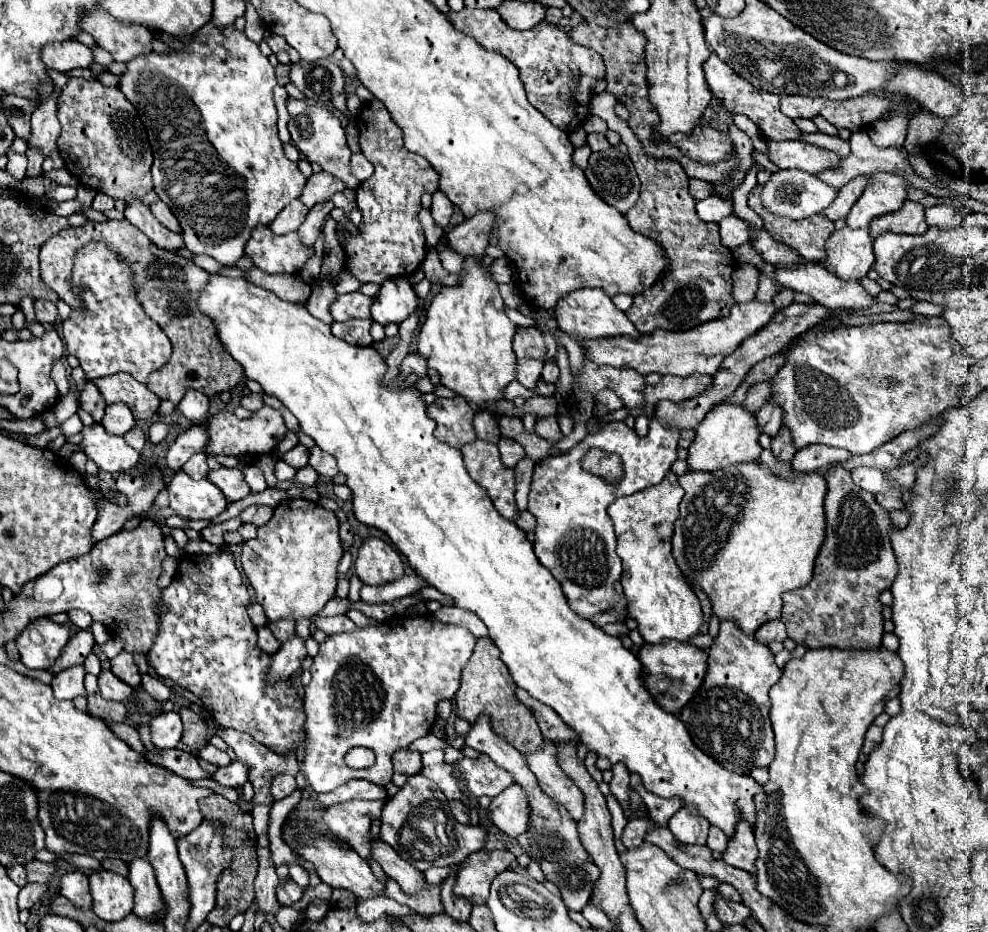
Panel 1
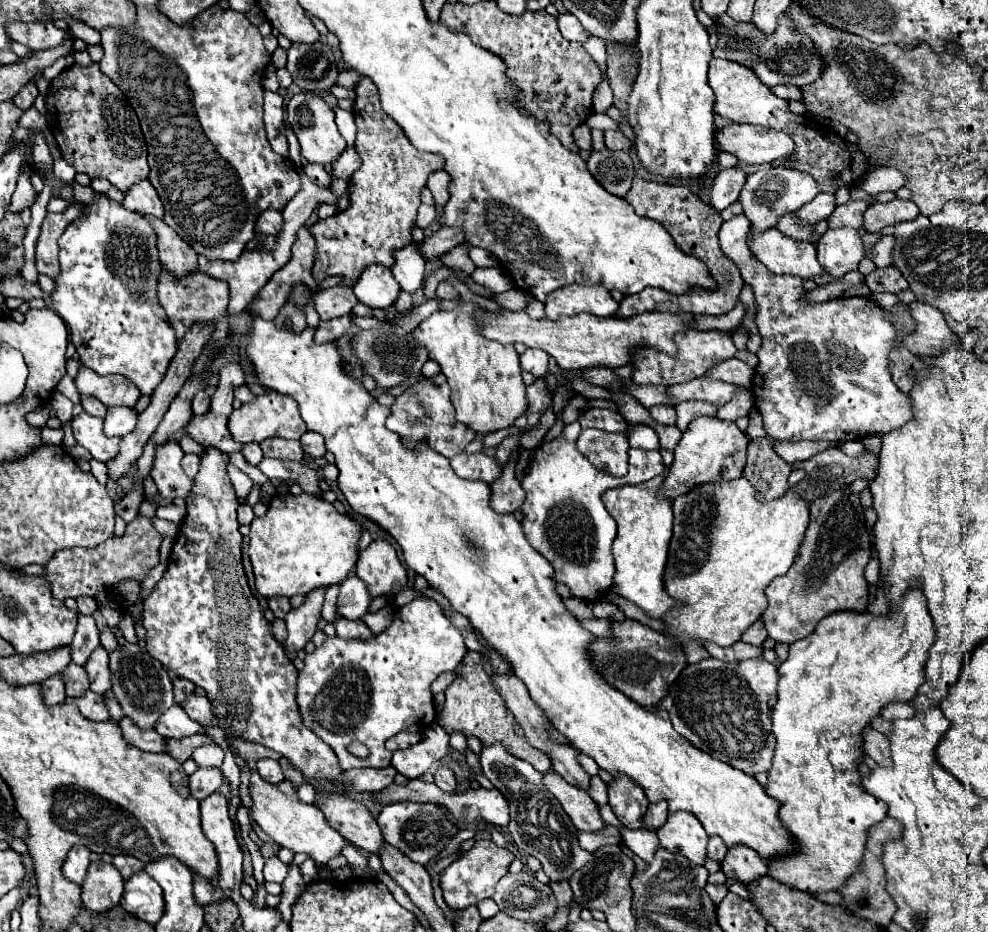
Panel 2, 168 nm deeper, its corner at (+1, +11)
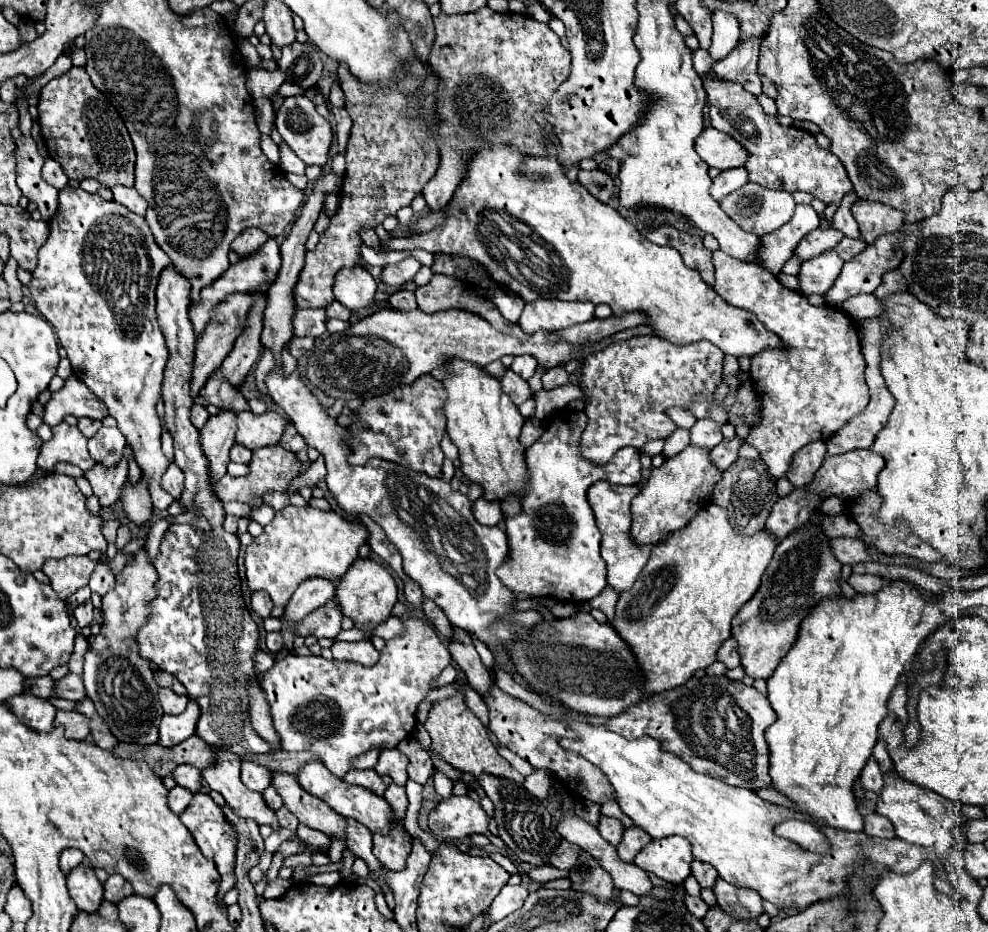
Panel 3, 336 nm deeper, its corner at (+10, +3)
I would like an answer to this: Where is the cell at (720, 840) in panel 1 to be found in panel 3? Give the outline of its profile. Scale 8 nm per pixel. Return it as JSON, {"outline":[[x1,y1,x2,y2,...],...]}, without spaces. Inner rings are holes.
{"outline":[[702,861,692,863,692,875,698,879,700,887,714,887,714,881,718,877,716,869,710,863,702,863]]}

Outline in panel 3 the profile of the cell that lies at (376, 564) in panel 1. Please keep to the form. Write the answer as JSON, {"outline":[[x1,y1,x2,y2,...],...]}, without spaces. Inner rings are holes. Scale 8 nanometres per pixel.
{"outline":[[356,559,354,565,346,571,346,575,340,579,336,587,336,597,342,605,344,615,352,617,358,629,364,629,370,633,378,623,386,621,390,617,392,607,398,601,398,585,388,569,384,569,374,559]]}

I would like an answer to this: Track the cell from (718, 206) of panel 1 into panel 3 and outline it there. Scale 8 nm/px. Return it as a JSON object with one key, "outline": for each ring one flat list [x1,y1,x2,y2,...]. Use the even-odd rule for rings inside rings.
{"outline":[[730,169,730,171,722,171,710,187,710,195,716,201,722,201,726,195,730,195,732,191,740,189,742,185,748,183,748,173,746,169]]}

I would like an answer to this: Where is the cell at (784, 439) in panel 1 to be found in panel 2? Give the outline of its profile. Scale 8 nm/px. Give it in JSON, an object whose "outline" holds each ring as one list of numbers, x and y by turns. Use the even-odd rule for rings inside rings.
{"outline":[[767,437,749,443,743,477,747,477,751,485,755,485,763,501,773,501,789,489,789,473,791,467,773,451]]}

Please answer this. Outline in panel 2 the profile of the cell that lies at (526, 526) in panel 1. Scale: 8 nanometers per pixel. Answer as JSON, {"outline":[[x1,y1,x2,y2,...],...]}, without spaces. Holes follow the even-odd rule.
{"outline":[[511,459,497,481,491,483,491,509,497,513,515,513,525,501,525,491,513,473,515,461]]}

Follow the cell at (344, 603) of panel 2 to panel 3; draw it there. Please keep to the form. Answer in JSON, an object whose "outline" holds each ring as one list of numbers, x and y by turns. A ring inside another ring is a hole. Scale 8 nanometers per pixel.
{"outline":[[330,599,326,605,310,613,310,617,306,617,302,625,298,625,298,635,302,637,316,635,318,639,320,637,334,639,342,631,342,617,344,613,342,613,340,603,336,599]]}

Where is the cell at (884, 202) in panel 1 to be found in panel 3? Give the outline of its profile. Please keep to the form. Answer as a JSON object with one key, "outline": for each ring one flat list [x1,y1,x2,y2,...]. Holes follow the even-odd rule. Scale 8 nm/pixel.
{"outline":[[818,227,818,229,810,231,798,243,798,247,794,249,794,255,798,255,802,261,806,261,810,257,816,257,818,253,824,253,826,249,834,249,840,239,842,239,842,231,838,231,834,227,828,227,828,229]]}

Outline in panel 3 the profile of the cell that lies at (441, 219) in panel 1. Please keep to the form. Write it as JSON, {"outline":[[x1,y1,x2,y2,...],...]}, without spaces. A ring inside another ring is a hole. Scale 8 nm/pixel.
{"outline":[[490,7,466,13,466,15,444,15,434,17,436,41,432,45,428,63,442,73,442,117,452,121,446,125,446,145,440,149,438,173,424,185,422,195,430,211,438,211,448,205,466,169,466,157,476,147,492,143,510,143,518,151,528,155,558,157,558,137,544,117,548,97,570,77,570,53,562,41,554,35,548,23,538,23,528,15,518,13,496,13]]}

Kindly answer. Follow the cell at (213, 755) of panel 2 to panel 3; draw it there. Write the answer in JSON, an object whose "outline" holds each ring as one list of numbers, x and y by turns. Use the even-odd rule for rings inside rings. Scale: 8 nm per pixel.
{"outline":[[178,765,172,775,178,785,182,785,194,793,198,793,202,787,202,771,194,765]]}

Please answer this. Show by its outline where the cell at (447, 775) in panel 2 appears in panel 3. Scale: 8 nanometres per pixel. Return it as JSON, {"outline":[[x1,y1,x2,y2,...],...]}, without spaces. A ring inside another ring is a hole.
{"outline":[[408,737,406,741,400,741,398,743,398,749,410,759,408,777,414,779,420,785,426,785,428,779,434,773,434,767,432,767,432,761,430,761,428,753,420,747,420,743,414,737]]}

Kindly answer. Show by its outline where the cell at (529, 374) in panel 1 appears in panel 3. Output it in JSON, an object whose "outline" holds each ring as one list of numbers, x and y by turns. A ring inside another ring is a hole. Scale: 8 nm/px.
{"outline":[[518,355,518,357,514,357,514,363,510,365,510,369,528,381,536,373,536,365,538,363,530,355]]}

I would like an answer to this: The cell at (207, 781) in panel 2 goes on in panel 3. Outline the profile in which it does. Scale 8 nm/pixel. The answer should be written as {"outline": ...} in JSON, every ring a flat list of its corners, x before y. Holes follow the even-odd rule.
{"outline":[[176,785,176,787,170,789,170,793,168,793,168,805,170,805,170,809,172,809,176,815,180,815,180,813,188,807,188,803,192,801,192,797,194,797,194,793,192,793,190,789]]}

